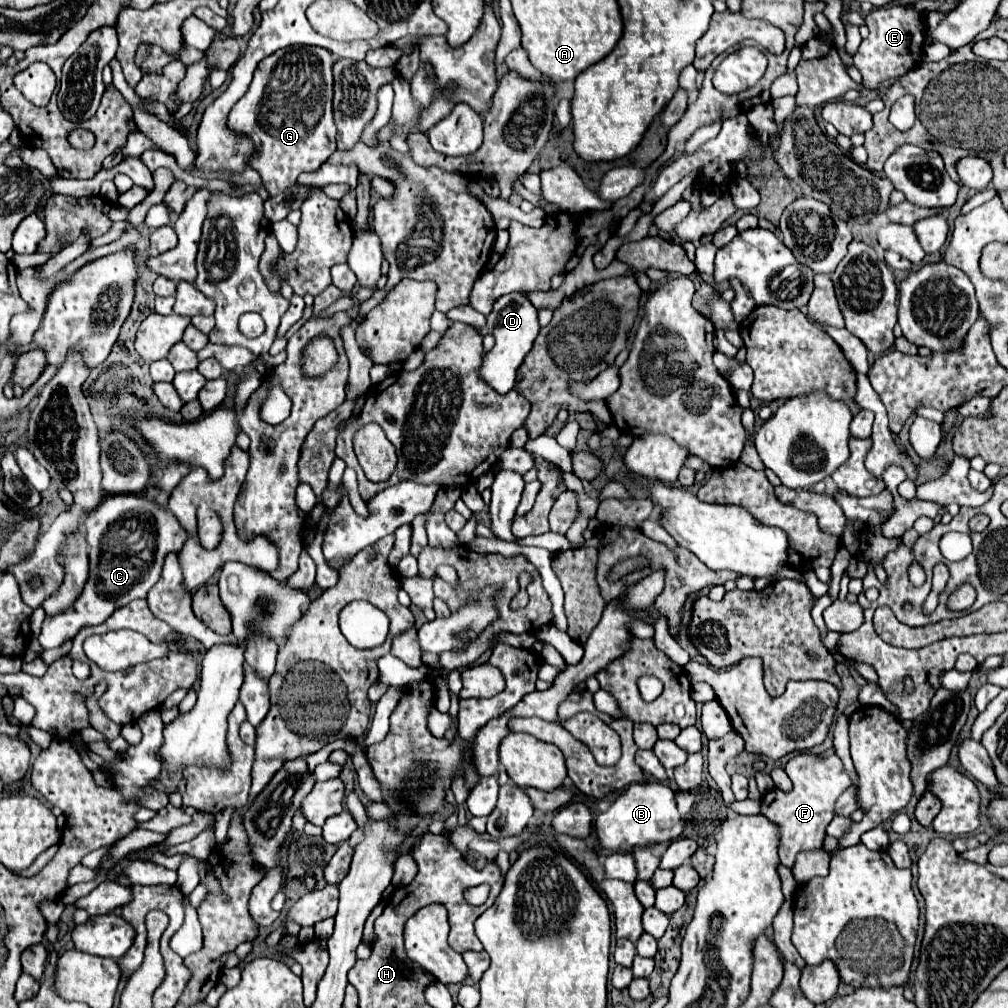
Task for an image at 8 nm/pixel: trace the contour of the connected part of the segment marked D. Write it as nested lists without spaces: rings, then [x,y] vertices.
[[[517,291],[517,293],[503,295],[503,297],[499,297],[495,301],[493,311],[487,317],[487,327],[479,329],[479,331],[481,331],[481,335],[485,335],[487,331],[491,331],[495,335],[495,347],[485,355],[483,367],[481,367],[481,375],[491,387],[495,387],[495,391],[507,393],[515,385],[515,371],[523,363],[525,355],[531,351],[533,341],[535,341],[535,337],[539,333],[537,309],[529,301],[527,293],[519,293]]]

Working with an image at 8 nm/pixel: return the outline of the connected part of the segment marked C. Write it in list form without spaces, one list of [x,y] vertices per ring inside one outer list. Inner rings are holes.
[[[141,495],[105,497],[103,503],[87,515],[83,527],[89,543],[89,581],[71,611],[63,611],[61,615],[43,621],[39,635],[43,649],[59,647],[65,639],[73,639],[81,627],[99,625],[125,603],[147,597],[147,591],[161,575],[165,555],[169,551],[179,553],[187,539],[187,533],[175,515],[169,511],[159,511],[155,503],[149,503],[149,499]],[[137,531],[139,535],[133,537]]]

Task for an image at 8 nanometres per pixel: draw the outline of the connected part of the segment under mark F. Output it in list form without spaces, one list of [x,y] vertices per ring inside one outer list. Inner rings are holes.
[[[811,751],[799,753],[791,761],[787,761],[785,771],[793,781],[793,789],[789,793],[781,789],[767,791],[767,795],[761,797],[761,813],[781,825],[779,859],[785,867],[793,869],[799,851],[817,851],[823,847],[823,841],[827,837],[825,829],[835,817],[835,803],[839,795],[851,785],[851,779],[843,771],[839,757],[821,757]]]

